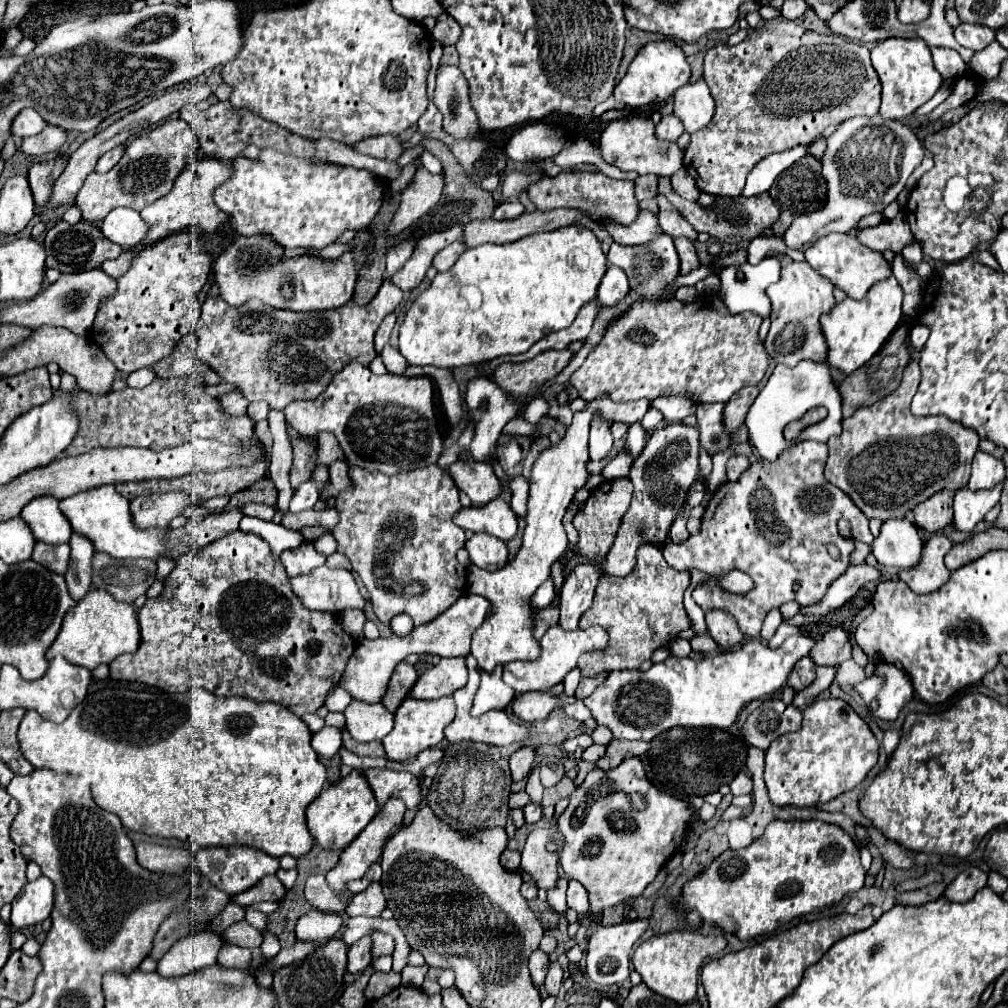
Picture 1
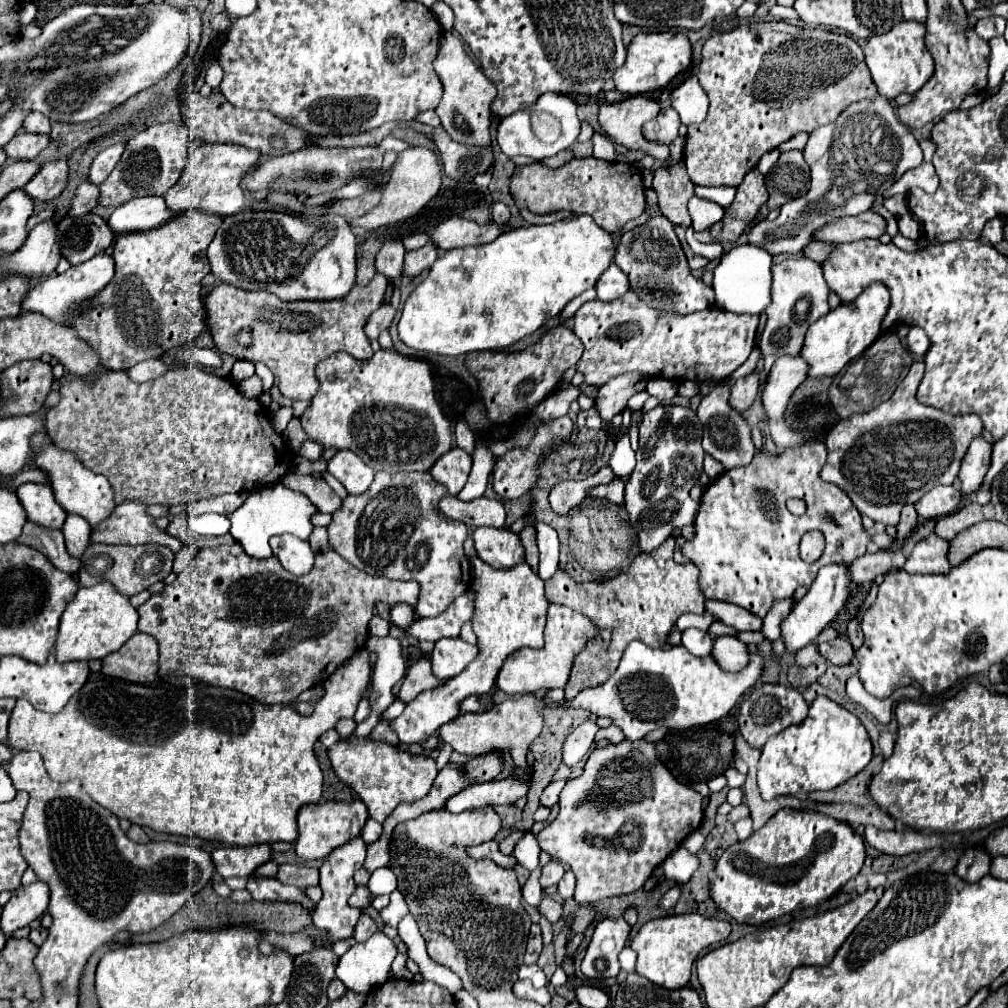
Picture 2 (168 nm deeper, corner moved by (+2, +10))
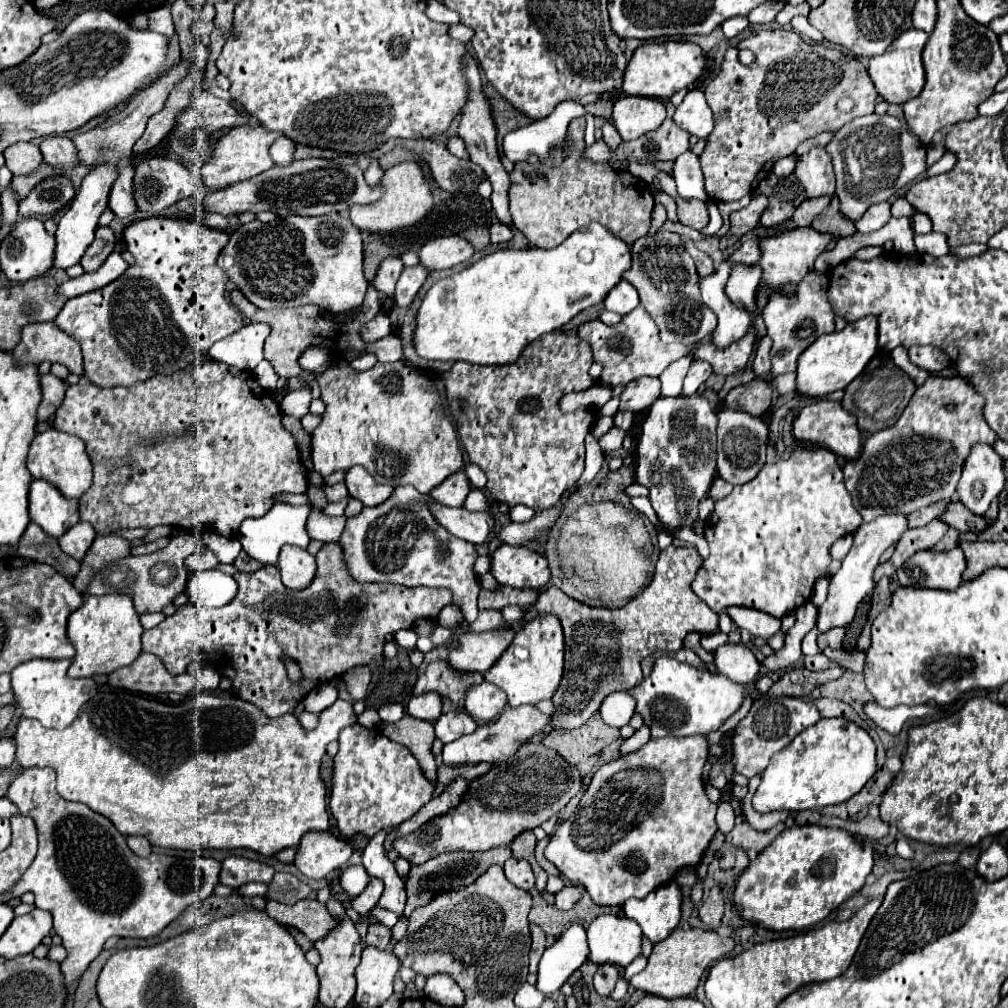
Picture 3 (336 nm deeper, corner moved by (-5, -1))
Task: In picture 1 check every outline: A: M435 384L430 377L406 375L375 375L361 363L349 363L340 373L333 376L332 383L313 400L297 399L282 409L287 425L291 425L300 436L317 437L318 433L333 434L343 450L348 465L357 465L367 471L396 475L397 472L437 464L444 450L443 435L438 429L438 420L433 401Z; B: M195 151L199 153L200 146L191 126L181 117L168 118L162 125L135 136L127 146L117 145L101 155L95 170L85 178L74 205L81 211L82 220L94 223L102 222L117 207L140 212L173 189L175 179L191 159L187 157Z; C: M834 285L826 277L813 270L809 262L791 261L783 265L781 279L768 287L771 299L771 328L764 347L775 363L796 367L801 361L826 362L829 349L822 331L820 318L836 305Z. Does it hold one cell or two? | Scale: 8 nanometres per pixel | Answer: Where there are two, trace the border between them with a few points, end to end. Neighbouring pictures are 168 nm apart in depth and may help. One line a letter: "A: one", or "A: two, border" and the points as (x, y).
A: one
B: two, border (126, 146), (120, 159), (109, 170), (104, 172), (95, 170)
C: one

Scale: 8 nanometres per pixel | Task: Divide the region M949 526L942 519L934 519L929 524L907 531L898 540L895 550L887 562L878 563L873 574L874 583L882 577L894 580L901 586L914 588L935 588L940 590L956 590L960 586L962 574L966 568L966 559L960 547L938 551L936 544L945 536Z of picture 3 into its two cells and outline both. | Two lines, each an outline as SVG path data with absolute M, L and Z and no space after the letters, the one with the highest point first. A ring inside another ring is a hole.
M934 519L929 524L907 531L898 540L895 550L887 562L878 563L873 574L874 583L878 583L882 577L894 580L897 570L905 564L911 556L923 549L935 549L936 544L945 536L949 526L942 519Z
M960 547L938 551L923 549L916 552L897 570L895 582L914 588L956 590L960 586L966 559Z

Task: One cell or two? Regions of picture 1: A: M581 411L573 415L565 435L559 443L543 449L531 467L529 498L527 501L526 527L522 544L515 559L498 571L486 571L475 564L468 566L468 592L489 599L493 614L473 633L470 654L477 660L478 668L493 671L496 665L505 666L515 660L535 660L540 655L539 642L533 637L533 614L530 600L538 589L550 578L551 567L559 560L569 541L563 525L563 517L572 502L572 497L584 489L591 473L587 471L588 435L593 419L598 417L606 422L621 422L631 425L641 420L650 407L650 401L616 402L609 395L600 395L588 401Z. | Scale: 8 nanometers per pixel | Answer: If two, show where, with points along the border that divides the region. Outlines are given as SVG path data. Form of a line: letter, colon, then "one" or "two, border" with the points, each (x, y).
A: one

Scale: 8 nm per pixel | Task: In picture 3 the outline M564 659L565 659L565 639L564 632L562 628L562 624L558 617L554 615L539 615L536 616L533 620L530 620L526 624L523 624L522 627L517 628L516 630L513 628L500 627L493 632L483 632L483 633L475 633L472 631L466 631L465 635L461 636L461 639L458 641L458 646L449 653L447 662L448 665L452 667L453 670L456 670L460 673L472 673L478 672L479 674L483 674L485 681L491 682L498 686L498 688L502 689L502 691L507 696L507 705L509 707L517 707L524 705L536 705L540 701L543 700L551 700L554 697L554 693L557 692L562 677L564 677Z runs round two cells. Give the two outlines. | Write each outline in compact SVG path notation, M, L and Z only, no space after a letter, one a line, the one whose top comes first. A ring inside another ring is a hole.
M539 615L516 629L510 647L483 676L502 689L509 707L536 705L554 697L564 677L564 659L565 639L560 620L554 615Z
M506 627L493 632L466 631L458 641L458 646L449 653L448 665L460 673L478 672L484 675L510 647L515 631Z

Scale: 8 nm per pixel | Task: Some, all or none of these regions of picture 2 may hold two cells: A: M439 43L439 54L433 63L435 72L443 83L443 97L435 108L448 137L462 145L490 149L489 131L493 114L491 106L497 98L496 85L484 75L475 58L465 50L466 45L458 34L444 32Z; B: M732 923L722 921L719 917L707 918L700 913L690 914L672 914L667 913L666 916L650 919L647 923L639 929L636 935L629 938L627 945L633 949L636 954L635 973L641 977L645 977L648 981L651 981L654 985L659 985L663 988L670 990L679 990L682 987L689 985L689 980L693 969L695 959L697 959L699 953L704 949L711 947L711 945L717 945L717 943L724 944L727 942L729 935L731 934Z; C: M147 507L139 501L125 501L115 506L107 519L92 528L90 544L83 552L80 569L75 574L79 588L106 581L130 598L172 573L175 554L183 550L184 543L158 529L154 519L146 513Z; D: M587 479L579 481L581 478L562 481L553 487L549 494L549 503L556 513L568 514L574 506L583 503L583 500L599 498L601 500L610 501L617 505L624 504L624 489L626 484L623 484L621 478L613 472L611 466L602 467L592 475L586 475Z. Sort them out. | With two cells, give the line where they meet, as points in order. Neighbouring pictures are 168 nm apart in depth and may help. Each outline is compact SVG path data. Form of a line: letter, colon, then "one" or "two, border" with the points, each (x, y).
A: one
B: one
C: two, border (90, 544), (101, 542), (104, 544), (135, 545), (150, 542), (166, 545), (175, 553)
D: two, border (618, 478), (595, 486), (587, 494), (587, 498)

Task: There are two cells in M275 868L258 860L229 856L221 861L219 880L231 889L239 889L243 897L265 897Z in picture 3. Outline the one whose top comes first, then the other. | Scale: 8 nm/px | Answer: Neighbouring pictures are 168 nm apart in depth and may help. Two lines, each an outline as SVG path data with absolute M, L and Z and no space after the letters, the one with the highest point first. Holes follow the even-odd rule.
M229 856L221 861L219 880L231 889L240 889L244 884L263 883L269 885L275 868L258 860L240 856Z
M263 883L244 884L239 889L239 894L243 897L265 897L268 892L269 885Z

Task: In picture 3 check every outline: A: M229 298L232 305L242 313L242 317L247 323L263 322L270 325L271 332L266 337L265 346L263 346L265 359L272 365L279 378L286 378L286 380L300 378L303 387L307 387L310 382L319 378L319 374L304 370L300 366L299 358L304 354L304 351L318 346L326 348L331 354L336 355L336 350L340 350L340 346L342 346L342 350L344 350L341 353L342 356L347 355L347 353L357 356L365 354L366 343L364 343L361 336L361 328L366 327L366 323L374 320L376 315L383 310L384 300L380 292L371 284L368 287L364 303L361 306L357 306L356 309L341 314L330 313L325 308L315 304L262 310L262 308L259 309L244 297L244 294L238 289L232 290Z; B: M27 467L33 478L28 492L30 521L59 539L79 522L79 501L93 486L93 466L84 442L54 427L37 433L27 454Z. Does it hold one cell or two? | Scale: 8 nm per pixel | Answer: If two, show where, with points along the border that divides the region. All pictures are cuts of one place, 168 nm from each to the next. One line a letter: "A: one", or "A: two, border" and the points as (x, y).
A: one
B: two, border (33, 479), (45, 479), (62, 495), (78, 501)

